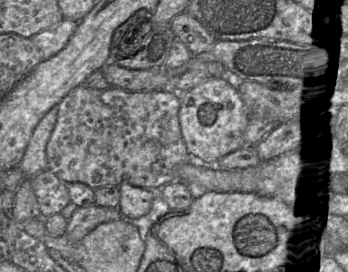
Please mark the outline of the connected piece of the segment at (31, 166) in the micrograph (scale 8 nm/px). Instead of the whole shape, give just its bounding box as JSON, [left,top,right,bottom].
[18,106,58,178]

